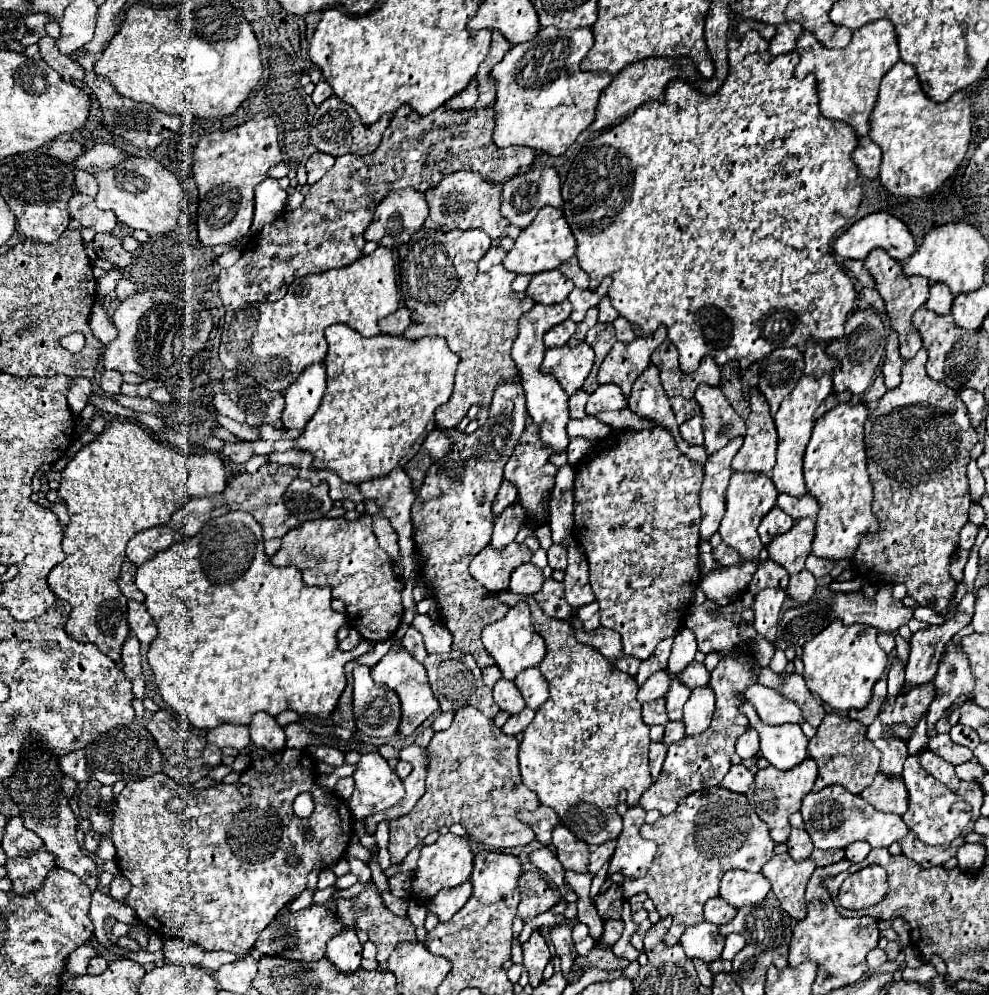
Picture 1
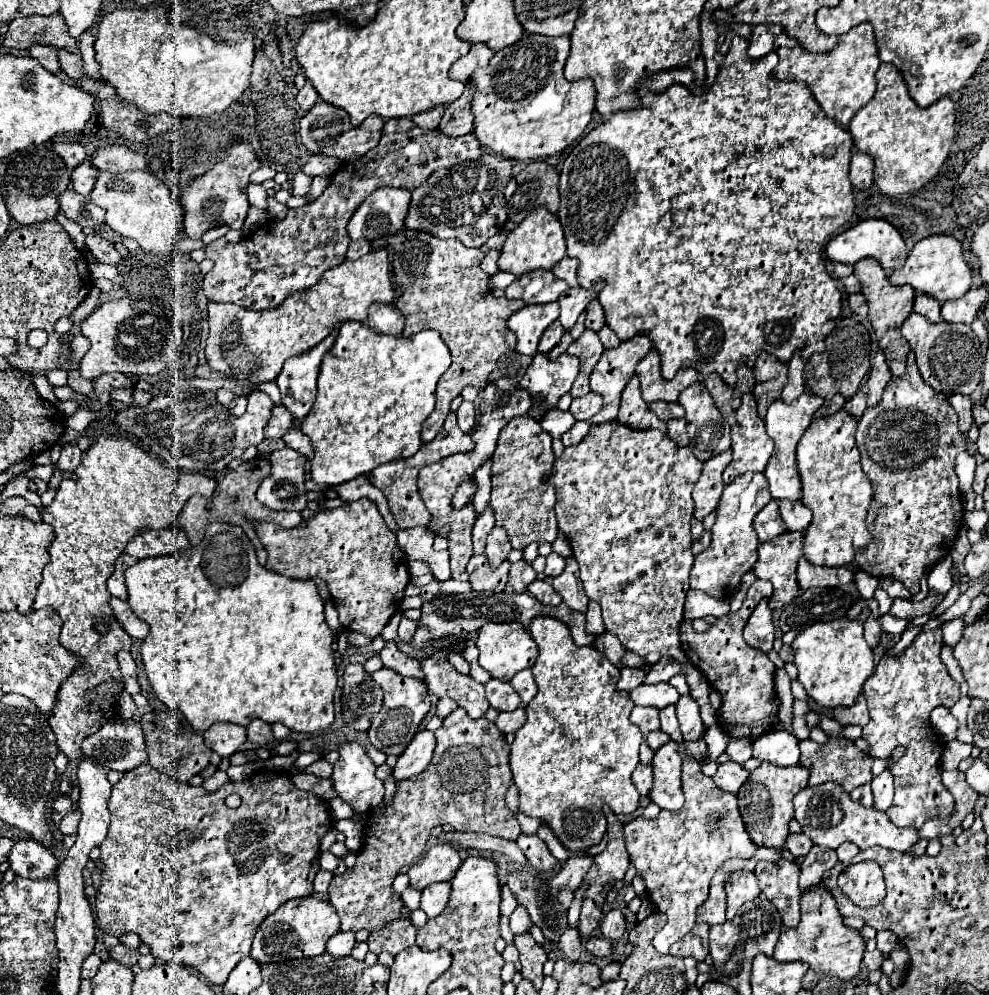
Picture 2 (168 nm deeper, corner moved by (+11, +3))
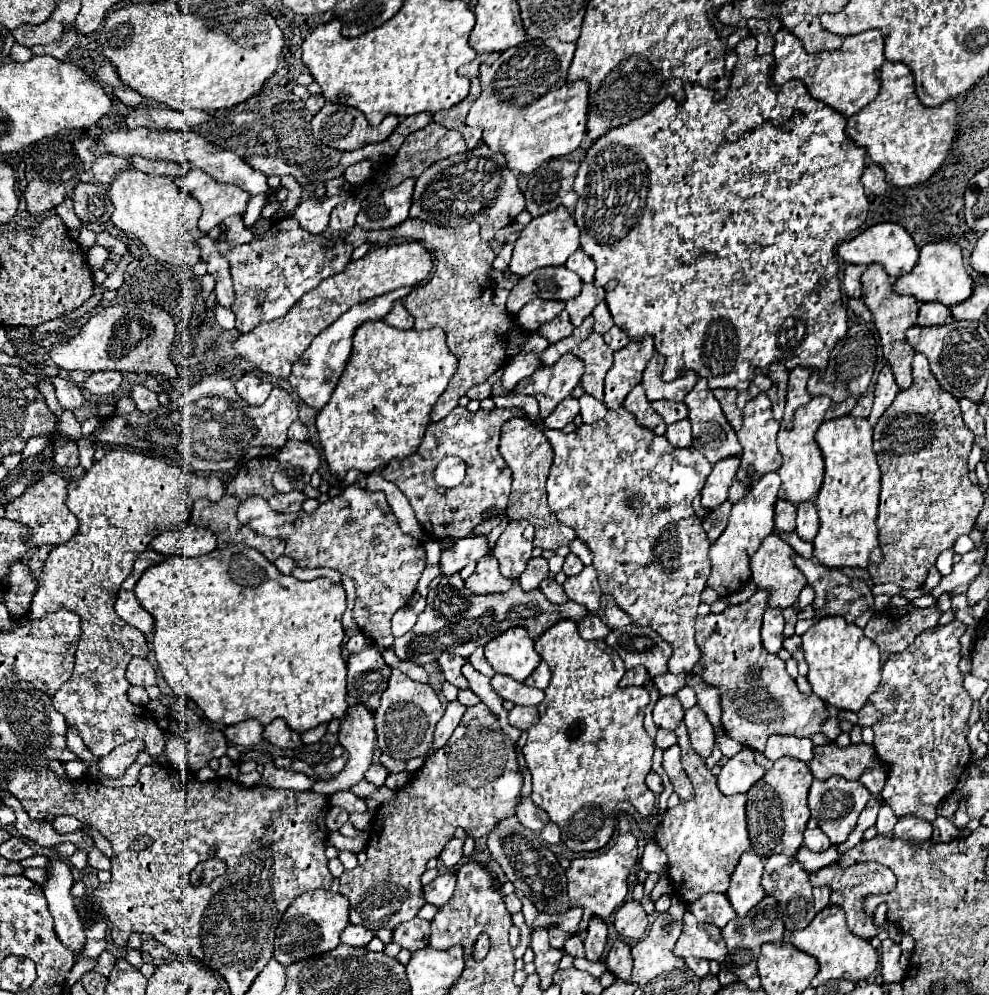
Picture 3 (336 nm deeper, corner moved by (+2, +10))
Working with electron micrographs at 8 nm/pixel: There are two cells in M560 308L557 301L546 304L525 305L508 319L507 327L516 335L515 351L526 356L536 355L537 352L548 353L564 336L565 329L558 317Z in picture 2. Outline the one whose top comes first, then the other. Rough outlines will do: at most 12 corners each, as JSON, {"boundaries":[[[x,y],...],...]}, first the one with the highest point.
{"boundaries":[[[557,301],[525,305],[508,319],[515,351],[536,355],[557,321]],[[560,321],[544,330],[537,352],[548,353],[564,336]]]}

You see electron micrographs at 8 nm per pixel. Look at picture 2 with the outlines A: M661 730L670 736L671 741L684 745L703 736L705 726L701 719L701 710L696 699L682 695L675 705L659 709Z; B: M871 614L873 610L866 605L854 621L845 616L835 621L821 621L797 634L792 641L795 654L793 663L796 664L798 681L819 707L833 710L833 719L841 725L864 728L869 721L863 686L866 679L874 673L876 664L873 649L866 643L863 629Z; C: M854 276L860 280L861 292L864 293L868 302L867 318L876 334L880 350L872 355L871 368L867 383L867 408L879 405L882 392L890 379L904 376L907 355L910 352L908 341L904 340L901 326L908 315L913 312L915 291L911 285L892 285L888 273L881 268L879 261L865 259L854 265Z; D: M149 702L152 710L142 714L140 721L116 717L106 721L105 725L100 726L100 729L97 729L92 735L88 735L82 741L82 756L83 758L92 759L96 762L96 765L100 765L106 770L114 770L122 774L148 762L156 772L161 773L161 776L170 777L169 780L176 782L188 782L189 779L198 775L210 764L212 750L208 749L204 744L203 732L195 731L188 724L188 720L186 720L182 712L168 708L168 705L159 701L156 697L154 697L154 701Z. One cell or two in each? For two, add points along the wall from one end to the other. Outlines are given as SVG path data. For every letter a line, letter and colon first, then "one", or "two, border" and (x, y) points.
A: two, border (675, 705), (676, 718), (684, 742)
B: two, border (862, 692), (851, 705), (838, 705), (832, 709)
C: two, border (880, 348), (885, 357), (887, 367), (893, 375)
D: two, border (139, 721), (144, 737), (147, 761)

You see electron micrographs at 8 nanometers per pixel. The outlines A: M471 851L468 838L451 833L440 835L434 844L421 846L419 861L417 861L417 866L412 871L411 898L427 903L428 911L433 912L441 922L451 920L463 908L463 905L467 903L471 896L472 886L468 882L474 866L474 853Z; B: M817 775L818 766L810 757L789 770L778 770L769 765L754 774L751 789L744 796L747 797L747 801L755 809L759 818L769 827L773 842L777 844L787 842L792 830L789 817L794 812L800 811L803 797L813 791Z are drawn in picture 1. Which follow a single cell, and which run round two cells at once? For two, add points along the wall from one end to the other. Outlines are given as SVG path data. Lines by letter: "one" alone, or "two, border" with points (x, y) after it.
A: two, border (467, 881), (463, 881), (455, 887), (443, 887), (427, 903)
B: one

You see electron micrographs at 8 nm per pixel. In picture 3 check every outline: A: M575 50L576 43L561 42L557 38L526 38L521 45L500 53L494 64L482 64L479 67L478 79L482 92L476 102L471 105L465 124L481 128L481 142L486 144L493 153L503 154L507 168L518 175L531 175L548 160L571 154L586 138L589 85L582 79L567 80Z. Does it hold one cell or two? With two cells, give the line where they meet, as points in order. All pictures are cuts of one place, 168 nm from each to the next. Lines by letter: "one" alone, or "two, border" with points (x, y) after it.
A: one

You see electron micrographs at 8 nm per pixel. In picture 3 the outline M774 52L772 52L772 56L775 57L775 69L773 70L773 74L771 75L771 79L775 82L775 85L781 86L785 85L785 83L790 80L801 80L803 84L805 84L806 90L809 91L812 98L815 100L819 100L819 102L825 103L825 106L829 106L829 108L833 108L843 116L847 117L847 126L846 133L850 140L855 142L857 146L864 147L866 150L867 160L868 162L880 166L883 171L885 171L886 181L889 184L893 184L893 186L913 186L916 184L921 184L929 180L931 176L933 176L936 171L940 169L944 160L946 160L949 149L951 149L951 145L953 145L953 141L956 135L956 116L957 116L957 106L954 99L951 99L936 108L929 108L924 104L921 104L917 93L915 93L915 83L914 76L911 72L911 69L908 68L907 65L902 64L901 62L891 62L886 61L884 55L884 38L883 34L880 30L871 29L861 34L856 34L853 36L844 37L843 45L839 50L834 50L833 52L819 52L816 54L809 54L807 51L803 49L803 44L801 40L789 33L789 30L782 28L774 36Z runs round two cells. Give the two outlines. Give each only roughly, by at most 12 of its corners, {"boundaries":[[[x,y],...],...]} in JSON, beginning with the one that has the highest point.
{"boundaries":[[[880,30],[809,54],[774,36],[781,86],[801,80],[812,98],[850,118],[880,89]],[[881,65],[879,94],[846,133],[893,186],[929,180],[957,106],[921,104],[911,69]]]}

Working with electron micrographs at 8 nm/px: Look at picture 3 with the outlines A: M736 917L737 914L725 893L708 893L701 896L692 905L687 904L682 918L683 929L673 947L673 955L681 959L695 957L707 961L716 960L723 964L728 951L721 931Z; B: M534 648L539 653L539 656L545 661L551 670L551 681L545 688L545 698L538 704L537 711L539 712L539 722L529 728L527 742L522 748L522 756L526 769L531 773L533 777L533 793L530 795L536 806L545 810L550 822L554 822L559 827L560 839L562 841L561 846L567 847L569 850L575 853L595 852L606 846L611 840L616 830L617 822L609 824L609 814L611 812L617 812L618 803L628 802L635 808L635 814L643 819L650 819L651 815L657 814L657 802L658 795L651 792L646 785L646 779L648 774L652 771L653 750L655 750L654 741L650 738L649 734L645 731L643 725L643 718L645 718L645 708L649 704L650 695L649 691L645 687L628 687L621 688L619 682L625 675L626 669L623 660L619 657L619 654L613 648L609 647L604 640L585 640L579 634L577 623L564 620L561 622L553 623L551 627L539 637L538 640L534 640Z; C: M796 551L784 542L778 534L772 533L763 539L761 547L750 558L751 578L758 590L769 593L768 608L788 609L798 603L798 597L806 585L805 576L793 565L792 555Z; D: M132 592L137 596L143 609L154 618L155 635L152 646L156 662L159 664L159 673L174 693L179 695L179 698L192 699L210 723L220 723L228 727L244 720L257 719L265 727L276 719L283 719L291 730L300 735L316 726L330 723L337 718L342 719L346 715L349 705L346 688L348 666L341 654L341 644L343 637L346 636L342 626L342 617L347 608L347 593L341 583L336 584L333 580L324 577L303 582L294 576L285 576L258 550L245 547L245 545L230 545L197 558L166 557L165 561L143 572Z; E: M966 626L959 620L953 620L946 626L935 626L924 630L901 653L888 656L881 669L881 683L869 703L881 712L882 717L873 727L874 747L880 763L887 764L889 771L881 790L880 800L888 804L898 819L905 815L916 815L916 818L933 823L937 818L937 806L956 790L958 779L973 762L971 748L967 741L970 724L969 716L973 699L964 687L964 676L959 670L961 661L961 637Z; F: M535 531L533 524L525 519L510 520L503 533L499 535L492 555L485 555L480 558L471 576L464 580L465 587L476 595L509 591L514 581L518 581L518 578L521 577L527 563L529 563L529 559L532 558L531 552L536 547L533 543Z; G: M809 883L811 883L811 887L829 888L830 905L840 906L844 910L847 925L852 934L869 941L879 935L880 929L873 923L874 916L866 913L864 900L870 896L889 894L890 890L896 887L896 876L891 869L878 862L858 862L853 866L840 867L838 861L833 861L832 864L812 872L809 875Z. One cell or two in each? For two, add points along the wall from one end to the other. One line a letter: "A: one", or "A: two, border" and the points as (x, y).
A: two, border (686, 911), (689, 911), (702, 923), (711, 923), (721, 930)
B: one
C: one
D: one
E: one
F: two, border (491, 555), (496, 559), (500, 572), (505, 577), (510, 577), (514, 580)
G: one

